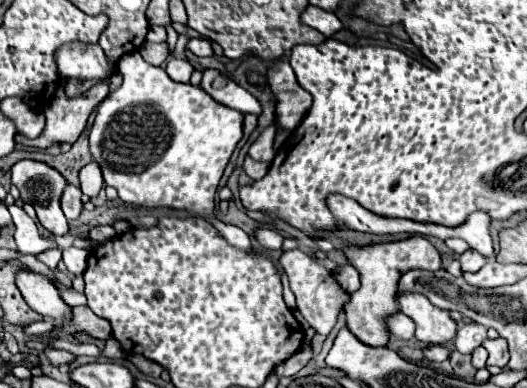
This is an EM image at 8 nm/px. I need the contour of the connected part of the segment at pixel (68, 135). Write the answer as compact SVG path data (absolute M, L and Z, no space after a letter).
M104 80L102 86L90 88L86 94L76 98L66 98L62 88L54 94L50 108L46 108L46 128L36 140L26 140L24 136L16 134L16 142L48 148L52 142L70 142L74 144L80 132L84 130L90 112L98 102L102 102L108 94L108 82Z

